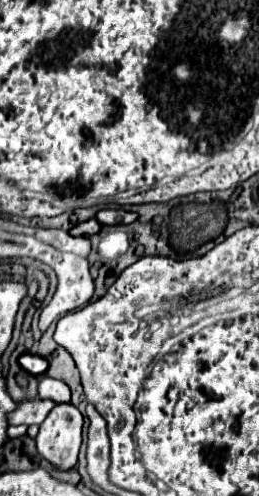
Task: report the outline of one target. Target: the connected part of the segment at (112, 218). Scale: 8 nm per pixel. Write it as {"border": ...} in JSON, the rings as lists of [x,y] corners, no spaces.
{"border":[[[101,209],[97,211],[95,219],[101,225],[119,225],[119,223],[133,223],[137,219],[137,213],[133,211],[125,211],[125,209]]]}

